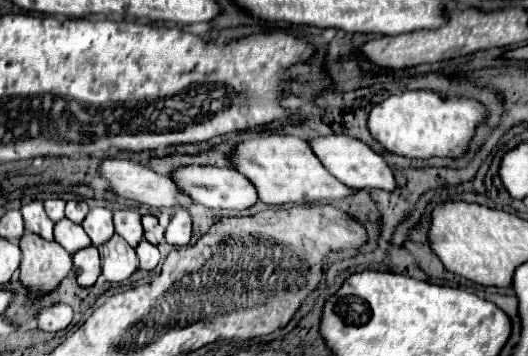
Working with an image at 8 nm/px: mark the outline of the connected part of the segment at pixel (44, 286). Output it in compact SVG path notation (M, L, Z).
M25 232L19 240L23 260L21 260L21 282L35 292L51 292L73 268L71 254L63 250L55 240L43 240L33 232Z

